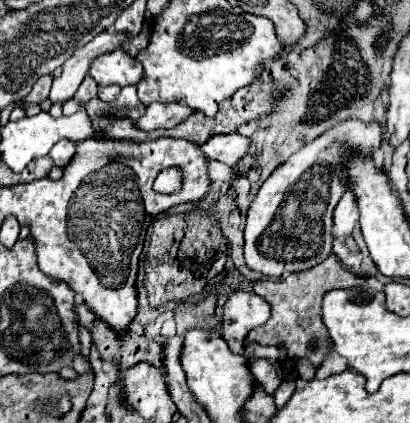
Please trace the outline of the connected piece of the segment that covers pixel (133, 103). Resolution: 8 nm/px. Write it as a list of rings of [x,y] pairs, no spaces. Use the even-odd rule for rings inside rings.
[[[130,86],[130,88],[122,88],[122,92],[120,92],[116,102],[110,102],[110,110],[116,116],[130,116],[132,120],[138,120],[140,116],[144,116],[146,106],[138,100],[136,88]]]

